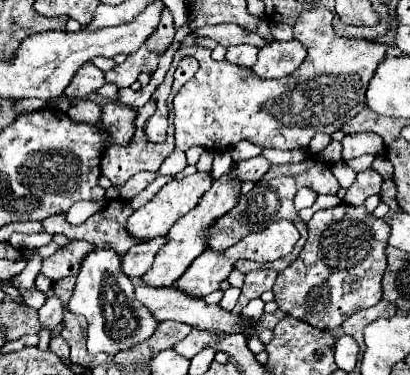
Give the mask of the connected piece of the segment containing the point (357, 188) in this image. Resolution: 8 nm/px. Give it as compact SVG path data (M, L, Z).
M375 169L357 173L355 183L349 187L349 191L345 195L345 203L347 205L363 205L367 197L379 195L381 185L383 185L383 177Z

